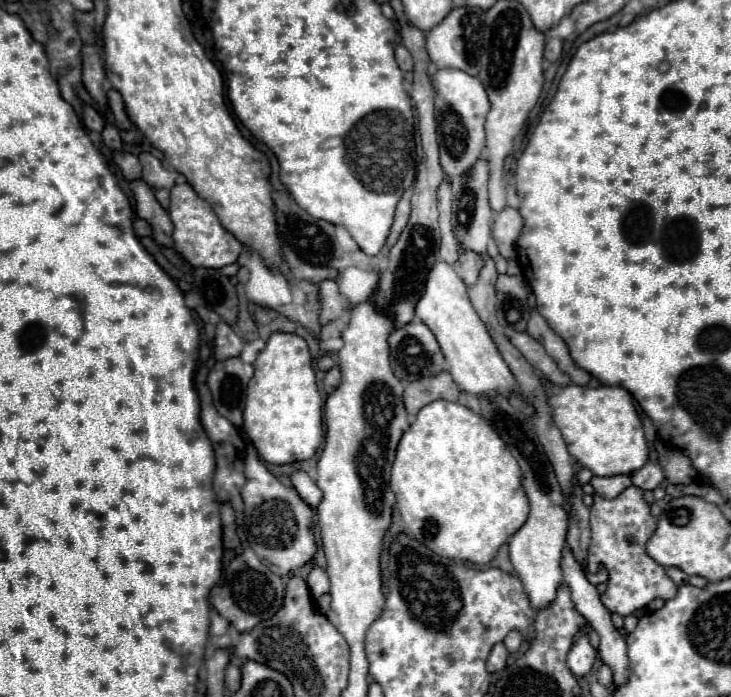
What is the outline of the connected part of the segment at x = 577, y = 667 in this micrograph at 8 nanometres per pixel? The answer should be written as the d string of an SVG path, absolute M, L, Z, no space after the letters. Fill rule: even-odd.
M582 634L582 636L576 640L576 644L572 646L572 650L568 652L566 666L570 668L570 672L572 672L576 678L582 678L582 676L586 676L586 674L592 670L594 660L596 660L596 650L592 648L588 636Z

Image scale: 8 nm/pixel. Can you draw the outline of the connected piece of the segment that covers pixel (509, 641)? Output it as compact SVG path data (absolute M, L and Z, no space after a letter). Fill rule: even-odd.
M514 630L514 632L508 632L508 636L504 638L504 644L506 644L506 648L508 648L510 652L516 652L516 650L520 648L520 644L522 644L522 640L524 640L524 636L522 636L522 632L518 632L518 630Z

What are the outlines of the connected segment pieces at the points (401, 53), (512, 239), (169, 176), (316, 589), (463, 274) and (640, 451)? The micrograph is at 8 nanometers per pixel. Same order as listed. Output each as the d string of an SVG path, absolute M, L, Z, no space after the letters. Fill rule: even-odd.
M400 44L400 46L396 46L394 56L396 56L396 62L398 62L400 70L404 70L404 72L412 70L412 56L410 56L410 52L408 52L402 44Z
M506 206L494 216L494 226L492 226L492 236L496 240L496 246L504 258L514 258L516 256L516 240L520 236L520 230L524 226L524 220L516 208Z
M142 152L138 158L142 164L142 180L154 190L156 200L164 208L168 208L168 198L170 198L170 190L176 180L176 172L166 170L162 166L162 162L156 156L152 156L150 152Z
M314 562L312 570L310 570L310 574L308 574L308 588L310 588L310 592L312 592L314 598L326 594L328 588L330 588L330 586L328 586L328 576L326 576L326 572L324 572L320 566L316 566L316 562Z
M460 252L462 254L462 264L458 266L458 276L464 280L464 284L468 288L472 288L478 280L478 272L482 268L482 256L474 254L474 252Z
M564 386L556 394L548 398L548 404L554 410L554 422L560 428L570 456L576 458L584 468L592 470L596 476L616 476L616 474L632 474L642 464L648 462L648 444L644 438L642 422L638 418L638 412L632 404L632 396L618 386L598 386L598 388L588 388L588 386Z

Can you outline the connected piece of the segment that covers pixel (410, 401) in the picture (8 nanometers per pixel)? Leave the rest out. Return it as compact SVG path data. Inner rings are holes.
M440 372L438 376L426 380L414 380L404 390L404 406L410 416L414 416L422 406L434 400L452 400L456 402L460 388L454 384L448 372Z

